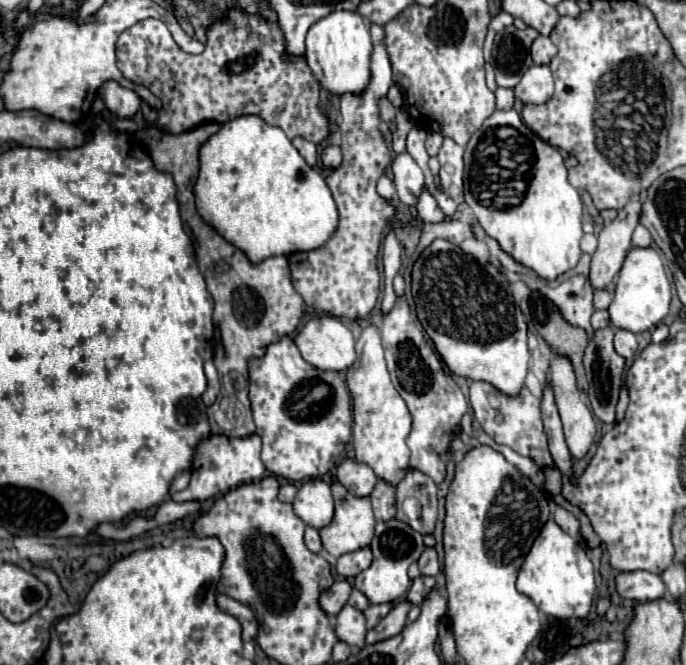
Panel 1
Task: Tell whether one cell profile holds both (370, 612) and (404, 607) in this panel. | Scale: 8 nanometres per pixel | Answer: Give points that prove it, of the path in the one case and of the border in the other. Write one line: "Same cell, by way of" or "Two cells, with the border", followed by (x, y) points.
Two cells, with the border (369, 631), (372, 630), (372, 628), (375, 628), (380, 623), (380, 620), (383, 620), (388, 615), (388, 612), (390, 612), (394, 604)

